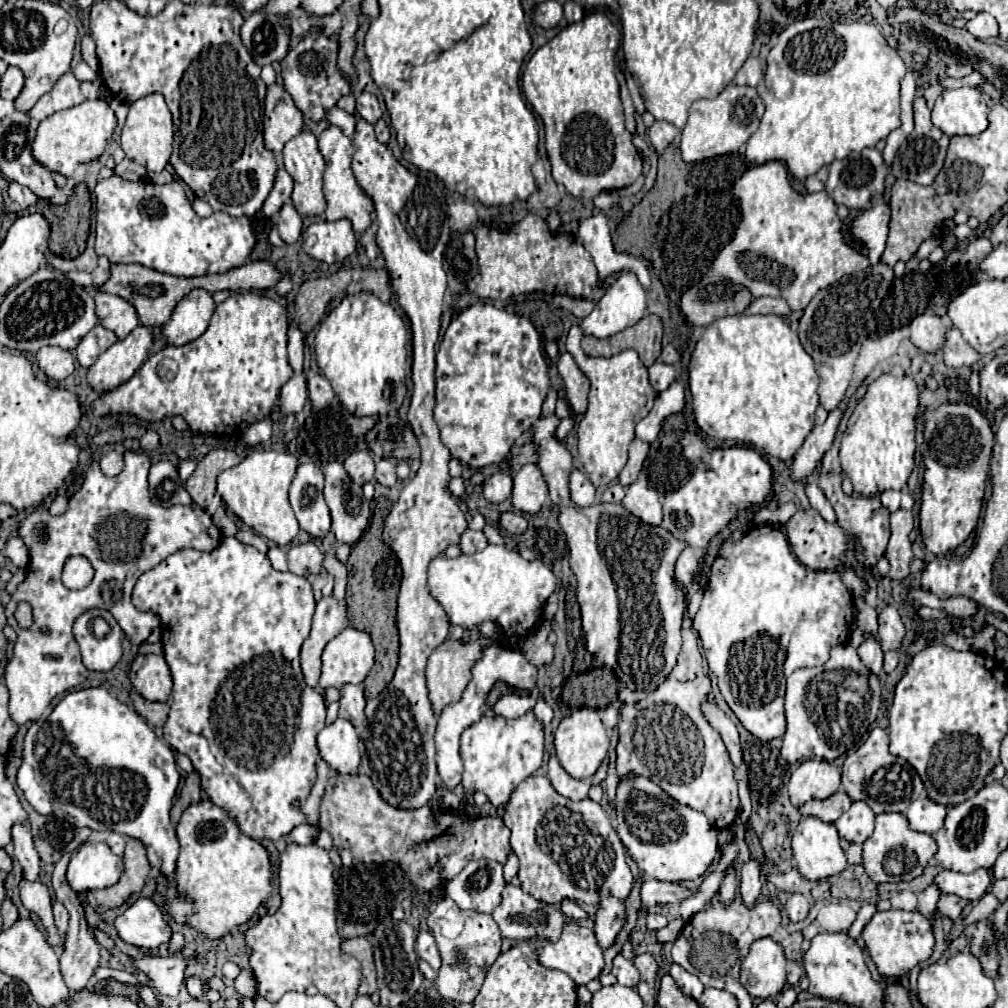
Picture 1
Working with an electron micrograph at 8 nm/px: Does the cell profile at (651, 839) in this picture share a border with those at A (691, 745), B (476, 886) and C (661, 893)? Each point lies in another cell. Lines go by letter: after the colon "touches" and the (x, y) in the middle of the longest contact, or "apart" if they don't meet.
A: touches (672, 797)
B: apart
C: touches (661, 879)

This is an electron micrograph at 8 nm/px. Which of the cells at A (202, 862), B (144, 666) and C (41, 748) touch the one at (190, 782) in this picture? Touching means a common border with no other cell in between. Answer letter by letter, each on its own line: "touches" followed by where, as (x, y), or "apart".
A: touches (187, 807)
B: apart
C: touches (173, 802)

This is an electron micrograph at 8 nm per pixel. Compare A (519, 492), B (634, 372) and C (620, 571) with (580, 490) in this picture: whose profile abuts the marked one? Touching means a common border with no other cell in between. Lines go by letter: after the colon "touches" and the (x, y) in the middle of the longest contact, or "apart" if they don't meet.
A: apart
B: touches (589, 477)
C: touches (570, 496)

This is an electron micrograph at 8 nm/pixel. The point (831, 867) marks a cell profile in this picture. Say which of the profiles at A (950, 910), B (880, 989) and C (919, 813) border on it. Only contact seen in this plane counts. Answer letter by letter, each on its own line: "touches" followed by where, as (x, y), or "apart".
A: apart
B: apart
C: apart

